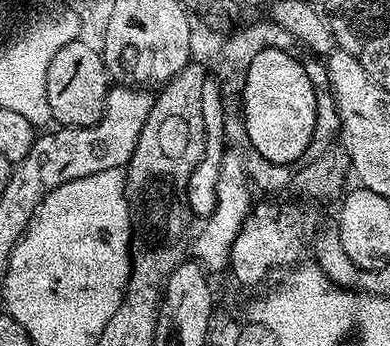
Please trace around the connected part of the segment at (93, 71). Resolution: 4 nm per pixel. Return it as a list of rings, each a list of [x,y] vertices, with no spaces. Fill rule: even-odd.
[[[84,39],[66,43],[50,59],[50,71],[46,71],[46,99],[50,99],[52,121],[60,127],[86,129],[97,125],[104,115],[106,95],[110,88],[108,69],[104,65],[101,50],[87,45]]]

